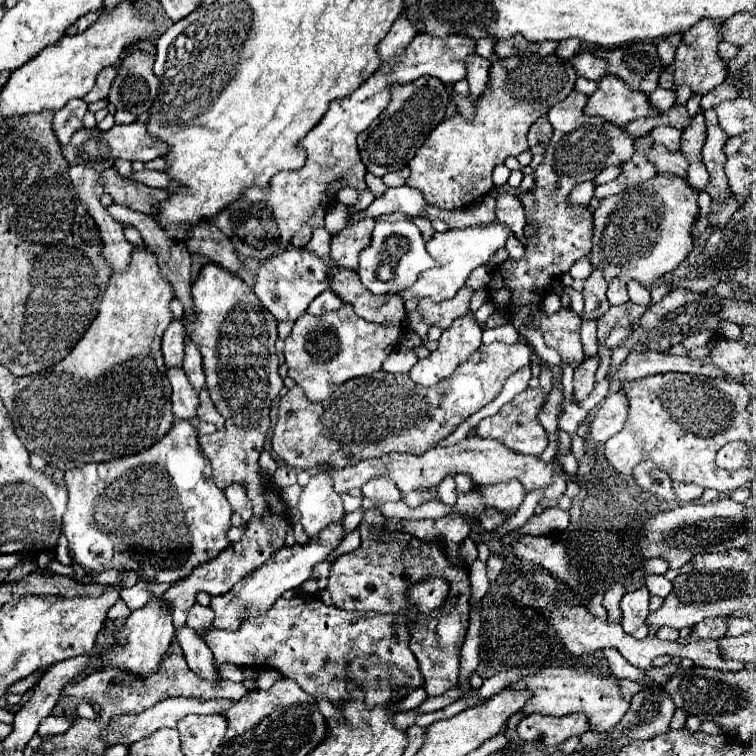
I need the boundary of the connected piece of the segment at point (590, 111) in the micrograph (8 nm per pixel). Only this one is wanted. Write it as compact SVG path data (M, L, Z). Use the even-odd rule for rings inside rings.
M605 75L597 83L597 91L589 97L585 115L597 115L621 127L639 117L655 117L659 111L649 105L645 93L629 91L619 77Z

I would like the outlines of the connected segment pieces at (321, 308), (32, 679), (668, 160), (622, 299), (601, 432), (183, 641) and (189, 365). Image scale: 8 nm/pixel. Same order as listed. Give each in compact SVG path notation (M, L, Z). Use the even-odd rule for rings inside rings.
M325 291L325 293L321 293L321 297L317 297L317 301L313 301L313 305L309 305L307 313L309 315L321 315L321 313L337 311L341 305L343 305L343 301L333 291Z
M35 672L25 679L14 683L13 685L11 685L11 687L9 687L9 693L23 695L30 687L38 683L42 674L43 672Z
M653 145L653 149L649 149L649 161L653 161L655 169L659 173L673 173L677 177L687 177L687 167L689 163L685 161L685 157L681 155L681 151L677 153L669 153L663 145Z
M613 279L609 281L609 289L607 289L607 299L611 305L623 305L629 301L629 295L627 295L627 289L621 281Z
M619 391L611 393L601 403L601 407L597 409L595 417L589 423L589 439L593 439L595 443L605 443L609 437L621 431L625 419L627 419L625 397Z
M183 627L177 631L177 641L183 649L183 655L185 655L185 661L187 665L199 675L199 677L205 677L207 681L219 681L219 673L217 673L217 667L213 665L213 653L207 649L205 641L193 633L193 629L189 627Z
M185 343L185 363L183 363L183 371L189 379L189 383L193 385L193 389L199 393L205 387L205 377L203 377L203 367L201 367L201 353L195 347L195 343Z

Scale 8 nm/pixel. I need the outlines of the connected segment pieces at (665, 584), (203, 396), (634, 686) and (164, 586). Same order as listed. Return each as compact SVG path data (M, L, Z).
M647 575L645 579L651 595L667 595L671 591L671 583L663 575Z
M203 389L201 393L199 393L199 419L201 421L209 421L209 423L213 423L213 425L217 425L217 429L221 429L223 427L223 417L221 417L221 413L215 409L215 405L213 405L213 401L209 399L209 391L207 389Z
M621 679L617 685L621 685L621 695L623 695L623 699L625 699L625 701L629 701L635 693L639 693L639 691L643 689L643 685L641 685L641 683L625 681L625 679Z
M137 581L133 587L121 589L121 597L129 605L129 609L139 609L147 605L153 595L163 595L171 585L169 583L147 583L147 581Z

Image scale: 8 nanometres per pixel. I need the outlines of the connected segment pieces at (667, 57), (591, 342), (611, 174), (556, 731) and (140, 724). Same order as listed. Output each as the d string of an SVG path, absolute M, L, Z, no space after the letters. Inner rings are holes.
M669 35L669 37L665 37L665 39L659 43L657 51L659 51L659 57L661 57L661 65L663 65L663 67L667 67L667 65L673 63L679 41L681 41L681 35Z
M595 319L593 321L583 321L583 325L581 325L581 343L583 343L585 357L597 355L597 337L595 337L595 331L597 331Z
M615 165L615 167L609 167L609 169L601 171L593 181L595 181L597 185L601 185L601 183L607 183L607 181L617 179L617 177L619 177L619 173L621 173L621 165Z
M583 713L553 717L553 715L529 715L521 719L517 733L525 741L539 741L547 747L555 747L573 735L583 735L589 731L589 721Z
M171 697L165 699L149 709L145 709L139 715L125 715L125 717L113 717L113 725L109 725L109 729L105 729L105 737L103 741L107 745L131 745L147 735L151 735L153 731L161 729L161 727L175 727L175 723L191 713L199 713L199 715L213 715L213 713L225 713L229 709L231 701L229 699L207 699L207 701L199 701L199 699L181 699L181 697Z

